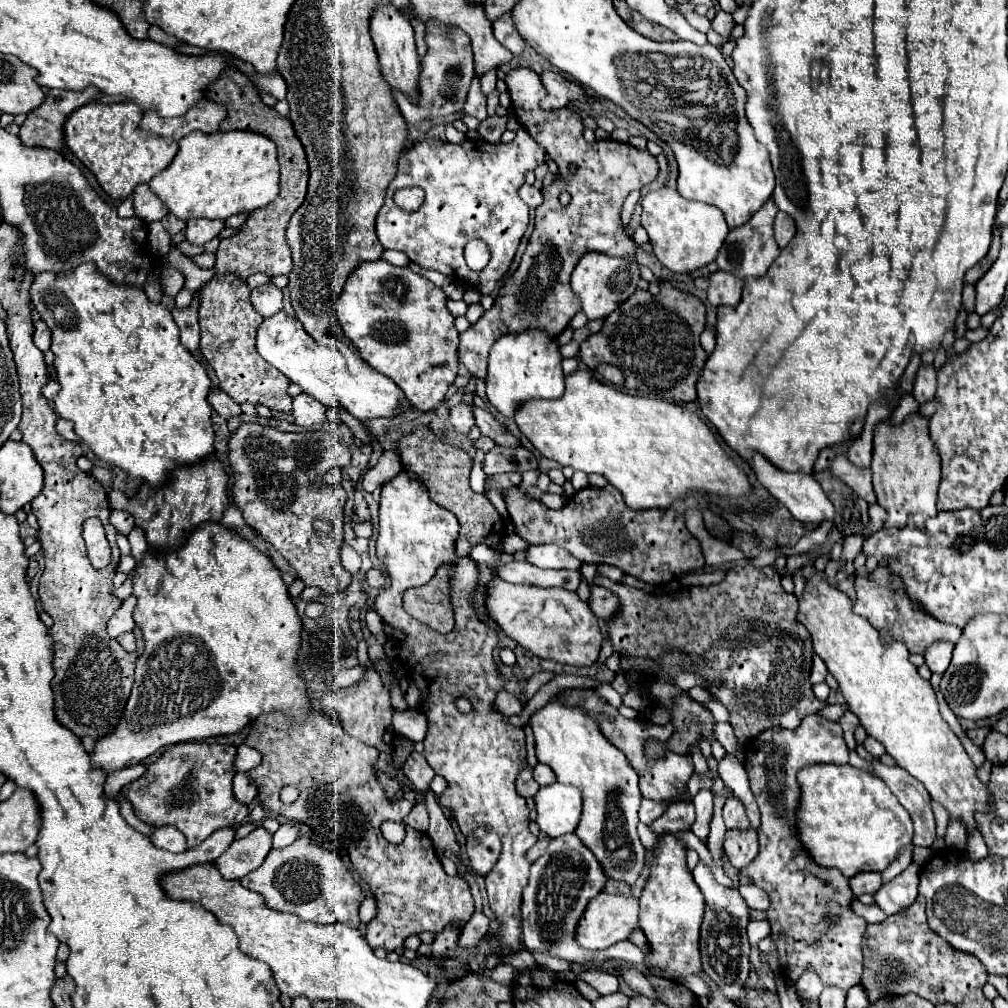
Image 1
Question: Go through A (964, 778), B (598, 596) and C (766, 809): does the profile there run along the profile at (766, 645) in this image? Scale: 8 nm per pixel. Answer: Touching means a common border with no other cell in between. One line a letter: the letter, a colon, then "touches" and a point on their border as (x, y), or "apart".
A: touches (804, 626)
B: touches (612, 593)
C: touches (781, 727)

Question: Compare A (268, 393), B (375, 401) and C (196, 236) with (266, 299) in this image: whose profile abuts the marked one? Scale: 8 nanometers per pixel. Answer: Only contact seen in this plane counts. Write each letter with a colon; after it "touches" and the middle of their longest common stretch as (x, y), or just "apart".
A: touches (254, 307)
B: touches (272, 314)
C: apart

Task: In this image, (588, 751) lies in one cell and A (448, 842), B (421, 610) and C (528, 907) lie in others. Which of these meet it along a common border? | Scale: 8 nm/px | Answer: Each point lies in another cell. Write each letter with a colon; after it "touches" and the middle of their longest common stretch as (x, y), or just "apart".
A: apart
B: apart
C: touches (592, 853)

